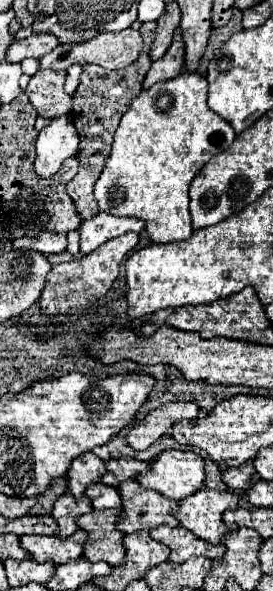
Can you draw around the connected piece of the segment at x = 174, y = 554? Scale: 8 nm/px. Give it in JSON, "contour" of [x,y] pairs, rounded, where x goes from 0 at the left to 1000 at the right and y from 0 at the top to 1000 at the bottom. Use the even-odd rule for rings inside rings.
{"contour":[[[586,888],[549,898],[549,909],[601,919],[623,929],[615,946],[630,953],[667,953],[711,939],[740,939],[762,946],[799,946],[821,939],[821,922],[777,922],[733,909],[711,909],[674,892]]]}

